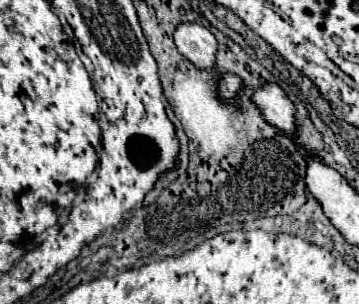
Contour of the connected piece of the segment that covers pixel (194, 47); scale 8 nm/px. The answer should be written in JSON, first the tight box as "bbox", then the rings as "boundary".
{"bbox":[173,23,217,69],"boundary":[[[183,23],[175,29],[173,37],[179,53],[195,63],[199,69],[211,67],[215,63],[217,39],[207,27],[199,23]]]}

